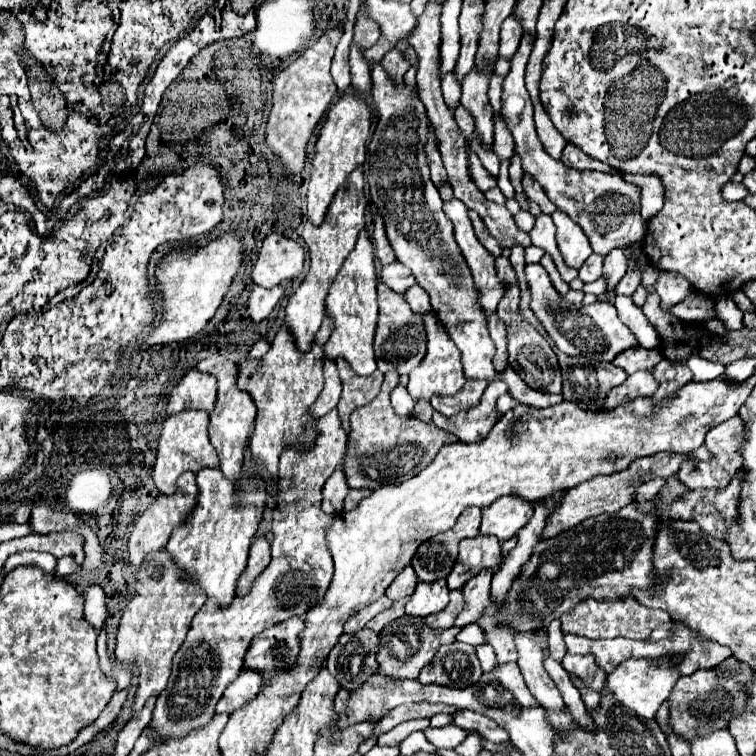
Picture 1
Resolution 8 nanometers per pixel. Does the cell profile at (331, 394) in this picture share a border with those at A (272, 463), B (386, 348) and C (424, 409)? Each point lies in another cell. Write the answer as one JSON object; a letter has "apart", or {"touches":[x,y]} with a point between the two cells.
{"A":{"touches":[320,391]},"B":"apart","C":"apart"}

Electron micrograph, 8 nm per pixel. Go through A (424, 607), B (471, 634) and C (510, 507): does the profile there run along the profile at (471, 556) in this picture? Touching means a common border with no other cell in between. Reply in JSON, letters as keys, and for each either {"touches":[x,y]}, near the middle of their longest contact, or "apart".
{"A":{"touches":[447,585]},"B":"apart","C":{"touches":[491,536]}}

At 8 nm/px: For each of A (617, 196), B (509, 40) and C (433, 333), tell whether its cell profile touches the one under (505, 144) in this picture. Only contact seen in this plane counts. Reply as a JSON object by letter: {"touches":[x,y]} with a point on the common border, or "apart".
{"A":{"touches":[509,130]},"B":"apart","C":"apart"}

